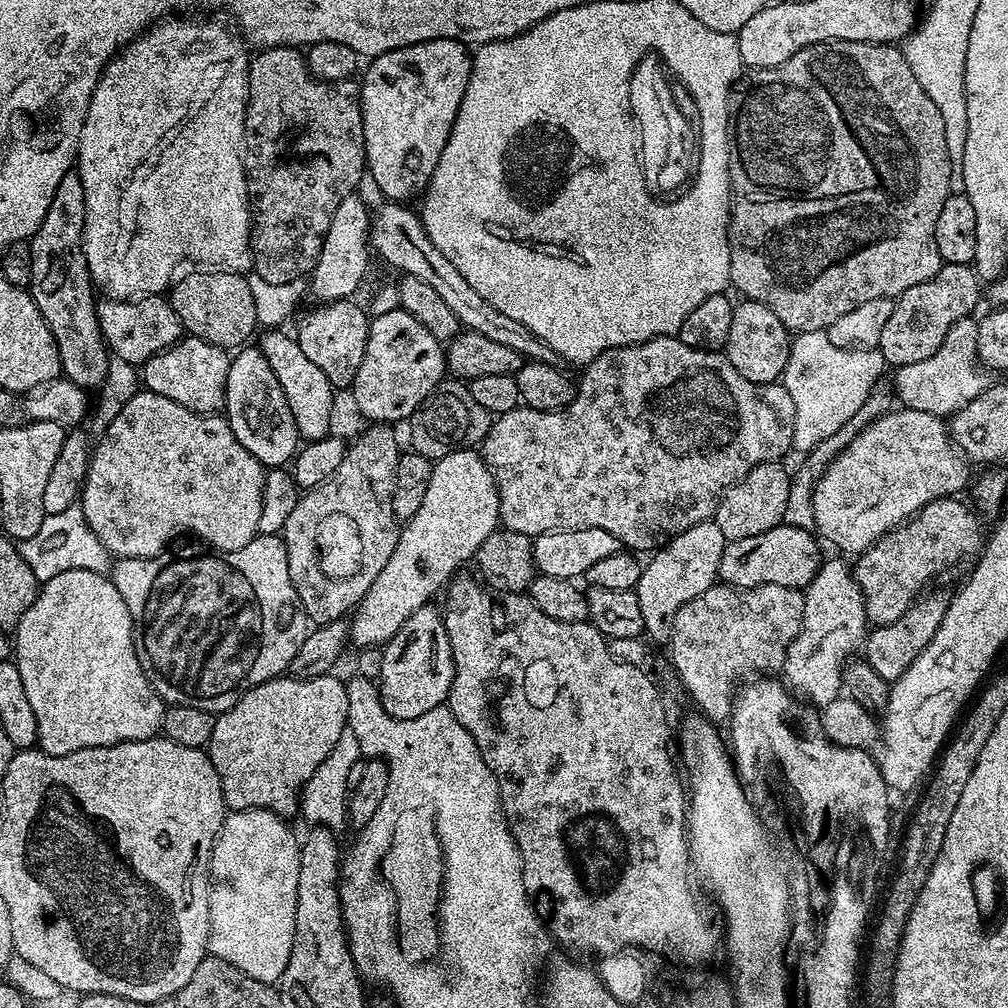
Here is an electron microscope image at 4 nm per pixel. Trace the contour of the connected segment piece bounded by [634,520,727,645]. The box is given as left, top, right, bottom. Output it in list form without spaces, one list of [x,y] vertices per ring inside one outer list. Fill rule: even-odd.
[[[704,521],[672,537],[653,553],[649,563],[643,565],[634,591],[641,607],[645,635],[650,636],[653,645],[667,645],[671,641],[677,610],[717,583],[726,544],[716,522]]]

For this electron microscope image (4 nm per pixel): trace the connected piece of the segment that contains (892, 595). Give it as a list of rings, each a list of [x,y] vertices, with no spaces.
[[[942,496],[925,506],[922,513],[924,524],[920,518],[913,519],[907,526],[889,532],[878,543],[871,544],[865,552],[855,557],[856,581],[864,595],[864,609],[869,625],[898,622],[898,618],[902,618],[908,607],[916,603],[925,591],[923,588],[935,576],[940,576],[947,568],[962,563],[968,555],[976,558],[983,553],[986,528],[984,532],[980,525],[981,517],[969,508],[960,498]]]

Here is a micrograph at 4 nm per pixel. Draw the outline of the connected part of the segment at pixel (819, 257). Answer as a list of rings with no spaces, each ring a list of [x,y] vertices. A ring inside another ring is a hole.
[[[827,40],[811,44],[778,66],[754,68],[737,79],[728,102],[728,173],[732,179],[732,211],[728,221],[730,284],[745,300],[753,300],[778,314],[793,333],[827,329],[842,314],[871,300],[901,296],[910,286],[926,282],[941,266],[936,227],[938,214],[950,195],[950,154],[946,154],[946,126],[930,94],[918,86],[903,51],[896,44]]]

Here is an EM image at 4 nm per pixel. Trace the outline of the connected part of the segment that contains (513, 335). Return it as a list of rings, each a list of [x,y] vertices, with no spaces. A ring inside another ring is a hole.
[[[385,202],[371,213],[371,251],[375,255],[377,252],[390,267],[397,268],[397,273],[422,278],[426,286],[431,286],[446,301],[447,308],[467,331],[477,332],[491,338],[493,342],[499,342],[501,346],[517,352],[525,361],[537,360],[559,365],[561,363],[559,354],[550,346],[546,346],[542,338],[526,330],[522,322],[502,314],[502,310],[494,310],[494,306],[490,306],[490,302],[486,302],[486,298],[482,298],[482,294],[478,294],[478,290],[474,290],[474,286],[470,286],[470,282],[466,282],[466,278],[462,278],[462,274],[454,270],[454,262],[450,262],[450,258],[446,258],[446,254],[442,254],[442,250],[438,250],[434,242],[430,242],[419,215],[408,208],[411,207],[400,202]]]

